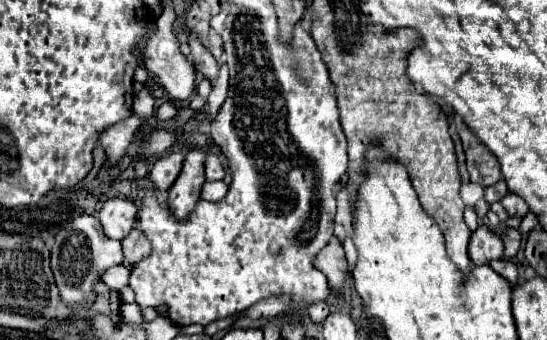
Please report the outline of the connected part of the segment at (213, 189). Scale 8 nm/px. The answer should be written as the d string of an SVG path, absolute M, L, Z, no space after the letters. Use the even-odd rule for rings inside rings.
M212 181L212 183L204 183L202 187L202 199L204 201L220 201L228 191L228 185L224 181Z

